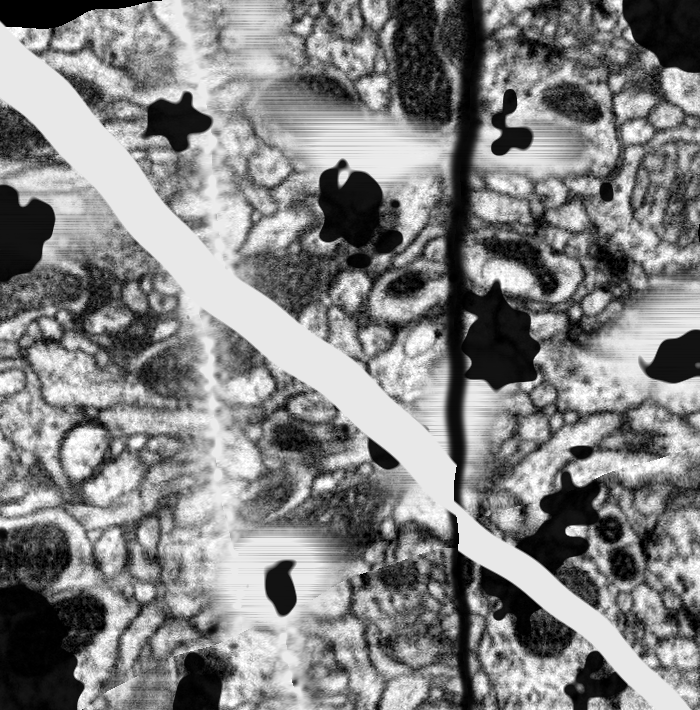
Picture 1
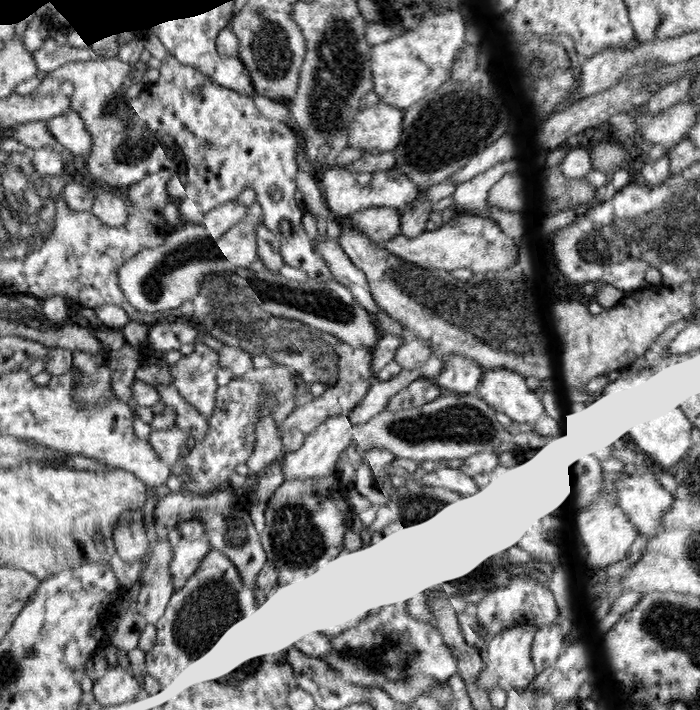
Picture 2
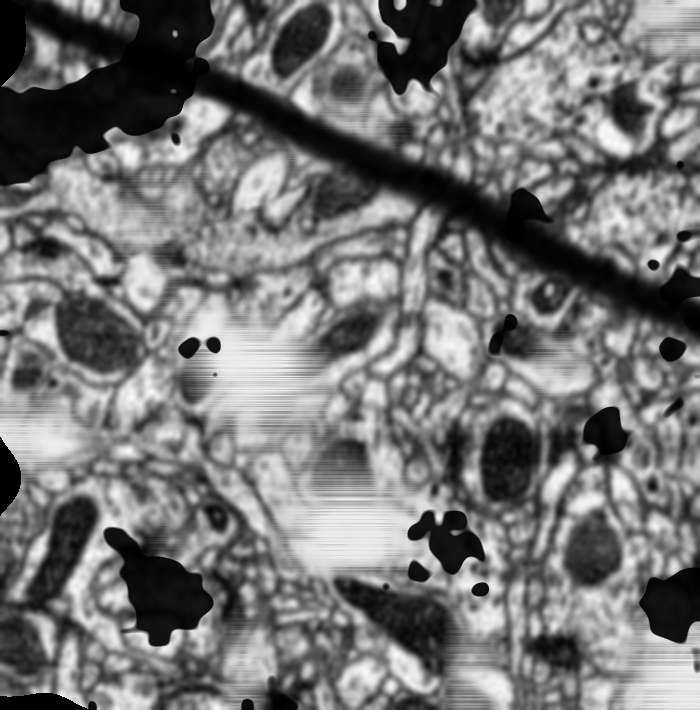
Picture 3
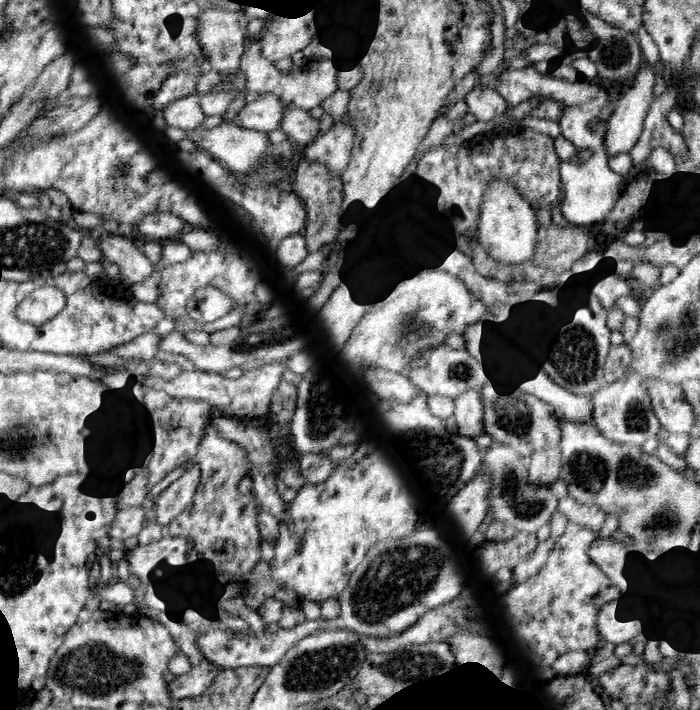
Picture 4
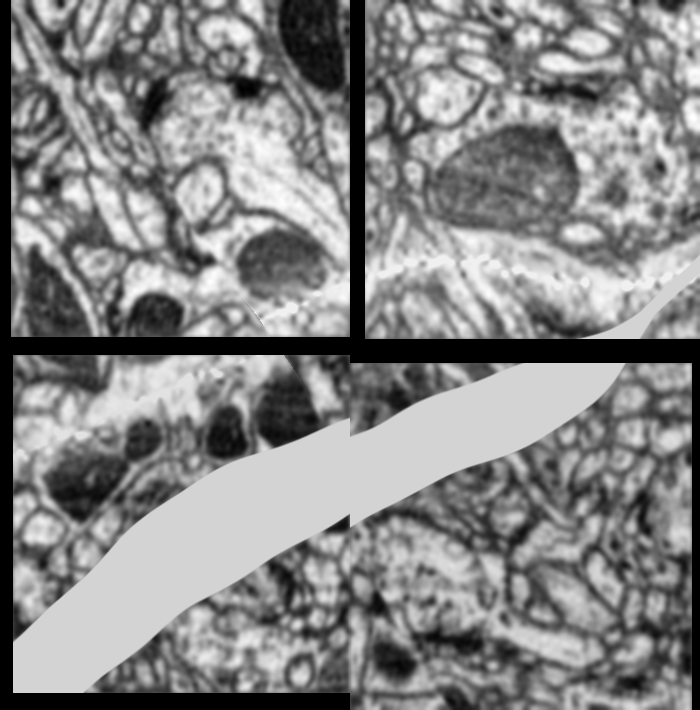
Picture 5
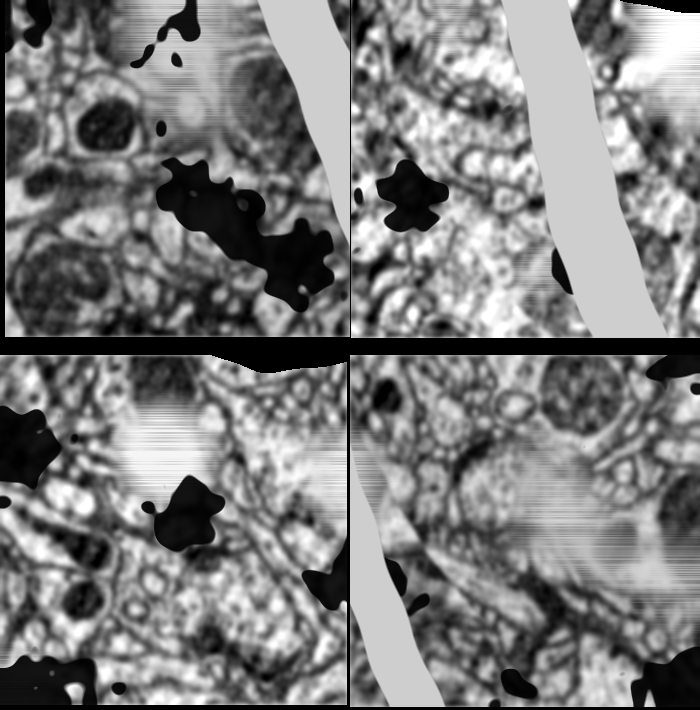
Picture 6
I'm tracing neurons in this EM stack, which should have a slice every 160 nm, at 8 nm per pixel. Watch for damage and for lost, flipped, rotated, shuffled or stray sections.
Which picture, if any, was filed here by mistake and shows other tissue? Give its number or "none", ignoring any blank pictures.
none

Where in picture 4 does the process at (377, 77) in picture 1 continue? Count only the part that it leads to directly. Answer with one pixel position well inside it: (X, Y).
(286, 36)

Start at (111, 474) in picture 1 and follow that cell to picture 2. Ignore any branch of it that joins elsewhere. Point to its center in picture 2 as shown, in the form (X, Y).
(644, 501)

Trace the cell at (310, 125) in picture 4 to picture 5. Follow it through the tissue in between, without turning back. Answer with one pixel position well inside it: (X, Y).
(422, 56)

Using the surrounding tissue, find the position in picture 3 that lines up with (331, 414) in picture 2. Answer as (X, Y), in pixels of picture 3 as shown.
(475, 343)

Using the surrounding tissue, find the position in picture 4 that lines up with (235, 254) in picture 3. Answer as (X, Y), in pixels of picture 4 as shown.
(547, 260)

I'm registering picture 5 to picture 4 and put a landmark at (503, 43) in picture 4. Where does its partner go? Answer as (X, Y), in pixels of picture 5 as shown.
(227, 0)

